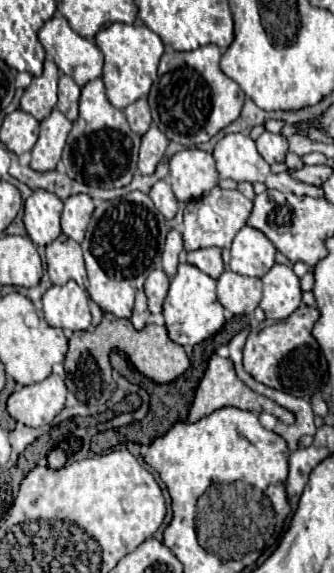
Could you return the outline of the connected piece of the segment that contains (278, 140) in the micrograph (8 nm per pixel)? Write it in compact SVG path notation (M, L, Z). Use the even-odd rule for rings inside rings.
M264 131L264 133L256 139L256 147L258 147L258 153L260 153L270 165L272 165L272 163L278 163L278 161L284 161L286 151L288 151L286 137L274 135L274 133L268 133L268 131Z

